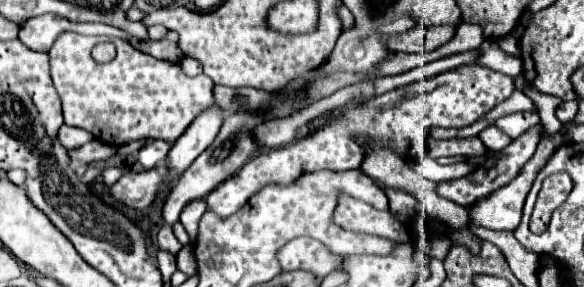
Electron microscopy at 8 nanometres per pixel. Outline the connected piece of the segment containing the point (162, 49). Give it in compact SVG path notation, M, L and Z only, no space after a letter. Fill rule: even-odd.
M167 32L165 38L161 40L145 40L145 42L139 42L141 52L149 54L149 56L155 56L155 58L161 58L161 60L171 60L171 62L179 62L183 58L181 50L179 50L179 36L175 32Z

